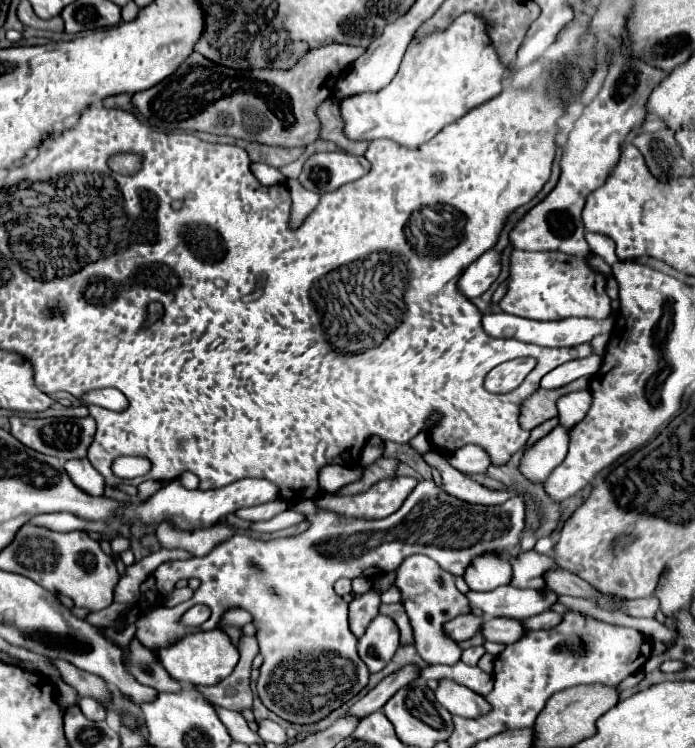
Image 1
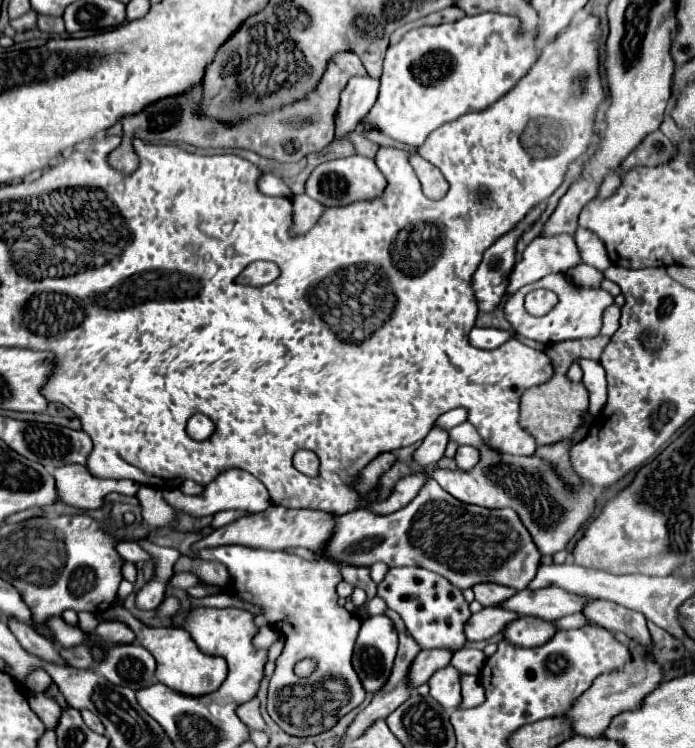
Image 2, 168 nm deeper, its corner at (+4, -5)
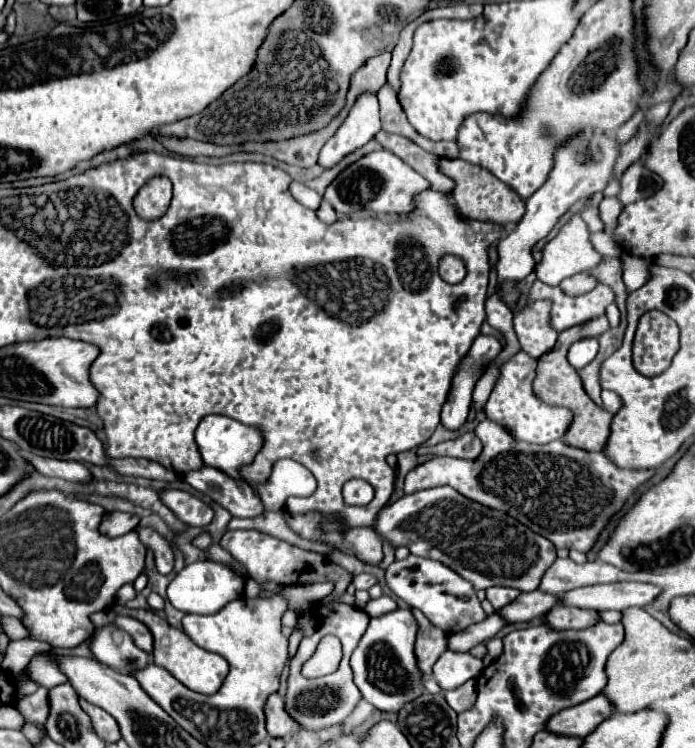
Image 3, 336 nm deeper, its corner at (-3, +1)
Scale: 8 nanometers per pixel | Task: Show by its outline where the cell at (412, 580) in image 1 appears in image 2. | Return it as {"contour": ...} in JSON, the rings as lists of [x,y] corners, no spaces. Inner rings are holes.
{"contour":[[[394,567],[378,583],[378,595],[402,617],[408,633],[422,649],[448,649],[456,653],[464,647],[466,637],[462,629],[470,617],[470,609],[462,591],[442,575],[422,567]]]}

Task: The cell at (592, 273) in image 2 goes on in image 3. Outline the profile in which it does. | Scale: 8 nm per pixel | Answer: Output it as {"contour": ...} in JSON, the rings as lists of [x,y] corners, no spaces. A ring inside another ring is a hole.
{"contour":[[[577,273],[577,275],[561,281],[559,287],[561,287],[561,291],[567,293],[567,295],[583,295],[583,293],[587,293],[589,289],[593,289],[597,283],[599,283],[599,281],[593,279],[591,275],[587,275],[587,273]]]}

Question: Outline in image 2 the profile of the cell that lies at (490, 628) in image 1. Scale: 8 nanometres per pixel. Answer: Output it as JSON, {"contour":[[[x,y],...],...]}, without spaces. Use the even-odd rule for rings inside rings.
{"contour":[[[518,617],[502,631],[504,641],[512,643],[514,647],[538,647],[546,643],[554,633],[556,627],[552,623],[542,623],[542,619],[530,617]]]}

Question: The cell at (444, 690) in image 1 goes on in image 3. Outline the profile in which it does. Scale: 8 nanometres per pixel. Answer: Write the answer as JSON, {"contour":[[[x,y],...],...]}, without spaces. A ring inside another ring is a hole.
{"contour":[[[445,651],[433,665],[433,677],[437,679],[443,691],[457,689],[465,681],[479,677],[481,671],[483,671],[481,659],[473,657],[471,653],[459,651]]]}

